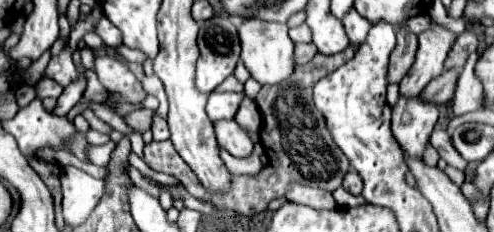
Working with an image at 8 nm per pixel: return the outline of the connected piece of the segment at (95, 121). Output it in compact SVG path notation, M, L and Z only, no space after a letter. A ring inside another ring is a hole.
M85 109L83 116L85 116L85 120L89 122L89 126L91 126L93 130L97 130L97 132L101 132L101 134L111 134L111 128L109 128L103 120L99 120L99 118L91 112L91 109Z

